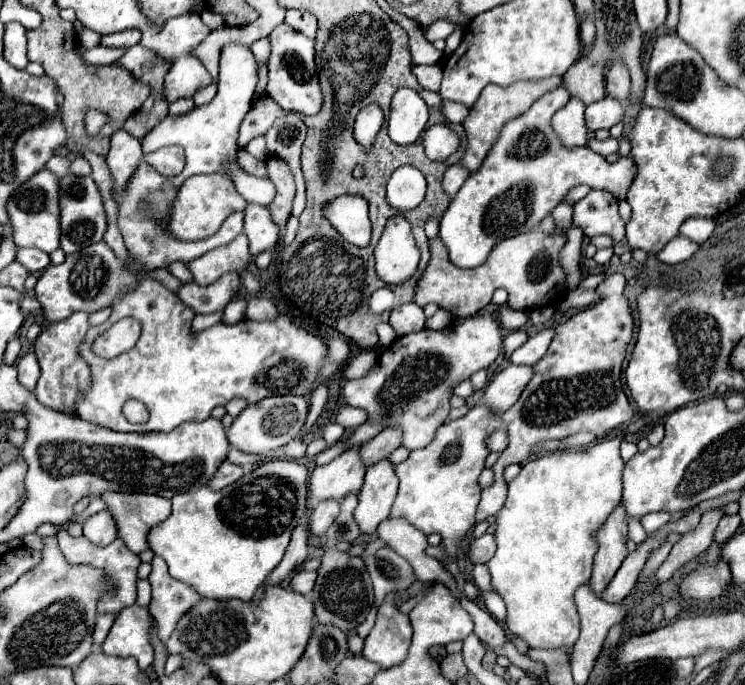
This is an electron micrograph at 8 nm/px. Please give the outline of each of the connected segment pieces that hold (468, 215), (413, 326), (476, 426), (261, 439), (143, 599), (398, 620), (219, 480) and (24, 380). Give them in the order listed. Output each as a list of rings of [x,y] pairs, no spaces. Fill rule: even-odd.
[[[560,86],[544,94],[526,114],[510,120],[502,128],[498,142],[488,152],[480,170],[470,174],[440,220],[440,238],[448,248],[452,264],[458,268],[480,266],[500,240],[536,228],[572,186],[588,184],[596,190],[608,190],[618,200],[626,198],[636,176],[636,166],[630,156],[608,164],[604,156],[586,146],[566,150],[556,138],[550,118],[568,100],[570,94]]]
[[[408,302],[408,304],[402,304],[396,310],[392,310],[388,324],[396,330],[398,336],[404,336],[404,334],[412,334],[412,332],[422,330],[424,322],[426,322],[424,310],[418,304]]]
[[[474,406],[458,420],[444,422],[434,440],[420,450],[412,450],[408,458],[394,466],[400,478],[396,502],[392,506],[392,518],[406,518],[414,528],[426,535],[442,534],[444,554],[456,560],[458,542],[474,526],[476,506],[480,502],[478,476],[484,470],[484,460],[490,454],[486,438],[500,426],[500,418],[486,406]]]
[[[268,396],[256,404],[246,406],[232,422],[232,426],[226,430],[226,438],[228,442],[238,448],[244,450],[248,454],[268,454],[284,444],[288,444],[304,426],[308,414],[308,402],[302,396]]]
[[[140,580],[138,582],[138,604],[140,606],[148,606],[152,600],[152,590],[150,590],[150,582],[148,580]]]
[[[388,598],[376,616],[376,624],[366,638],[362,656],[378,662],[382,668],[400,664],[406,658],[412,640],[412,624],[408,614],[402,614]]]
[[[226,460],[226,462],[218,468],[218,472],[214,474],[214,478],[208,480],[208,486],[210,486],[212,490],[222,490],[224,486],[230,486],[232,482],[240,480],[242,476],[244,476],[244,470],[242,470],[240,466],[236,466],[236,464],[232,464],[232,462]]]
[[[28,352],[28,354],[22,356],[20,362],[18,362],[18,380],[20,380],[20,384],[22,384],[26,390],[34,392],[34,386],[36,386],[38,378],[40,378],[38,360],[36,360],[34,352]]]

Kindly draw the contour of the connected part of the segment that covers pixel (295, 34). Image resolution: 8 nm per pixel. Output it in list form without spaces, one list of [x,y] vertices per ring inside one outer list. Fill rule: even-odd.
[[[280,24],[268,38],[272,44],[272,54],[268,62],[266,94],[284,110],[302,112],[306,116],[316,114],[322,106],[322,90],[314,62],[314,40],[306,38],[302,32],[290,28],[288,24]]]

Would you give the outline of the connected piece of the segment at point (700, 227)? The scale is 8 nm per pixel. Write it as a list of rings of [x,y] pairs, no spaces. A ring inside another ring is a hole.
[[[688,218],[680,228],[680,234],[696,244],[704,244],[712,236],[712,232],[714,232],[712,218]]]

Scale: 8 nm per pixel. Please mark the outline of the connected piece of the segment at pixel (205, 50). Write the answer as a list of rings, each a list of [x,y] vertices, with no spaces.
[[[218,28],[194,50],[202,64],[206,64],[214,83],[218,80],[220,48],[228,42],[240,42],[240,28]]]

